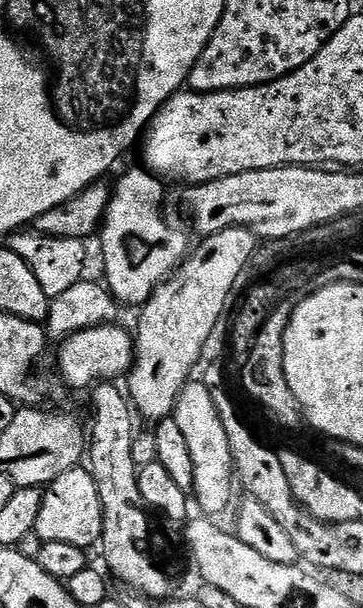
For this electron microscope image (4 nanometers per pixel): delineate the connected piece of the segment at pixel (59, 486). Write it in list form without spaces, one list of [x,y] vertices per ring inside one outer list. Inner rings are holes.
[[[83,466],[62,473],[53,483],[47,484],[44,491],[42,509],[38,509],[35,535],[41,543],[63,541],[66,545],[78,545],[85,549],[101,542],[104,533],[104,510],[91,470]]]

